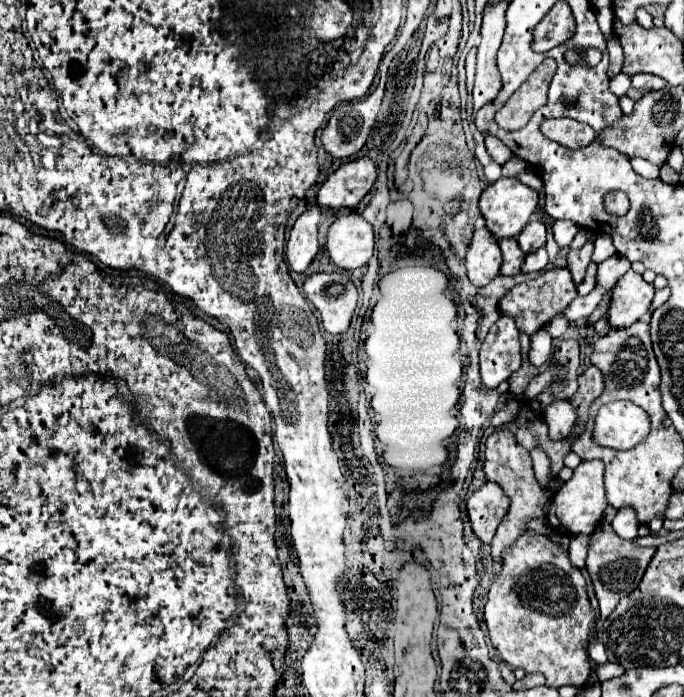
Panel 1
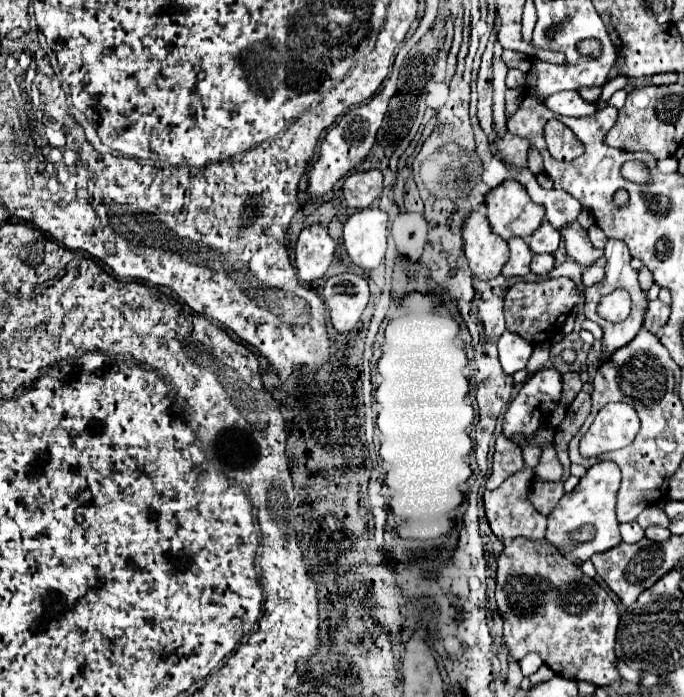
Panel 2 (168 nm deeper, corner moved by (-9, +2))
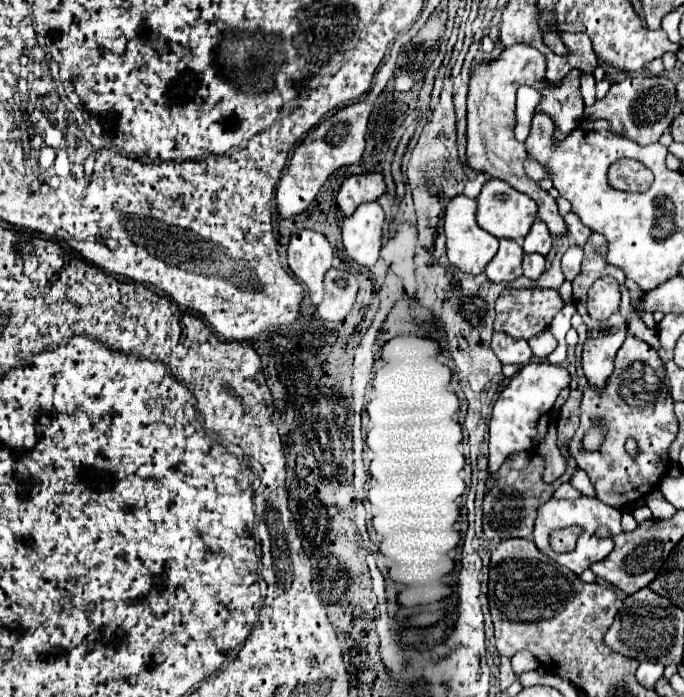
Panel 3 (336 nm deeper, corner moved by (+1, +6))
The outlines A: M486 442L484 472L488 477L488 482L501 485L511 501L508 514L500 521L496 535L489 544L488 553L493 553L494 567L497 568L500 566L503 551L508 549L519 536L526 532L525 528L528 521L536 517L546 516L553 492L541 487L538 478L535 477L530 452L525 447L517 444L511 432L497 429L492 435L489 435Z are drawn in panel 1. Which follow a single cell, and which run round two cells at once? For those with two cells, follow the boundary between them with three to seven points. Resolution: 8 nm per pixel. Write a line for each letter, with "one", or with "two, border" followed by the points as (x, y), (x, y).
A: one

